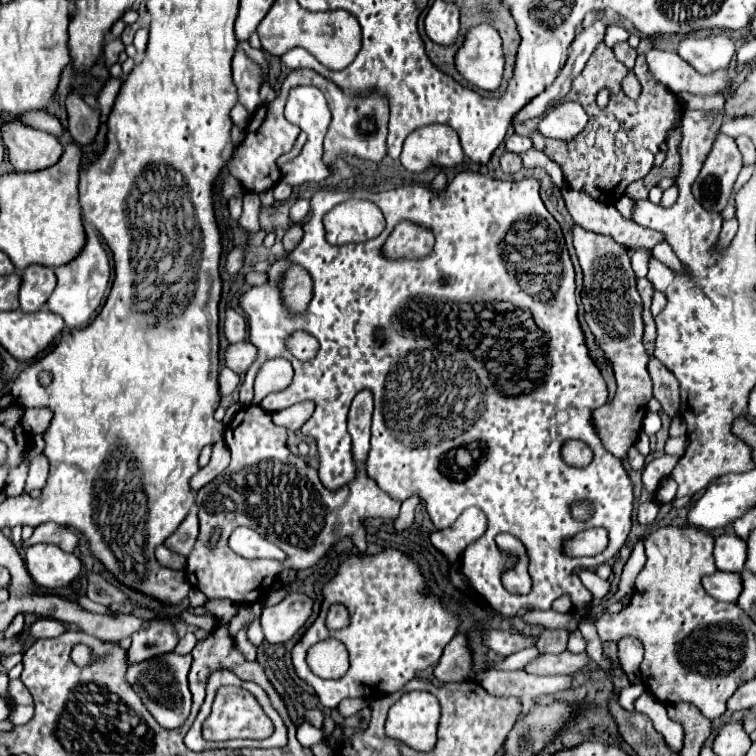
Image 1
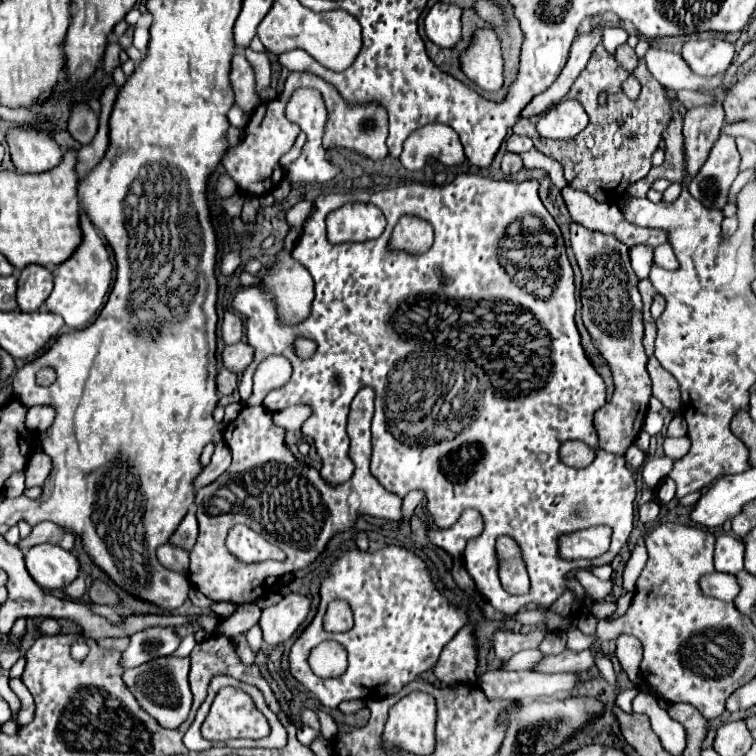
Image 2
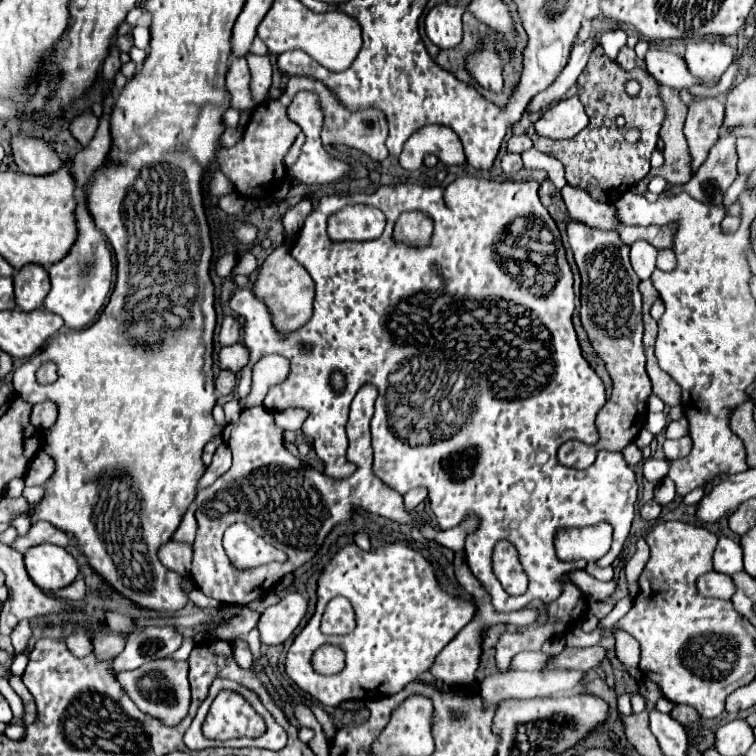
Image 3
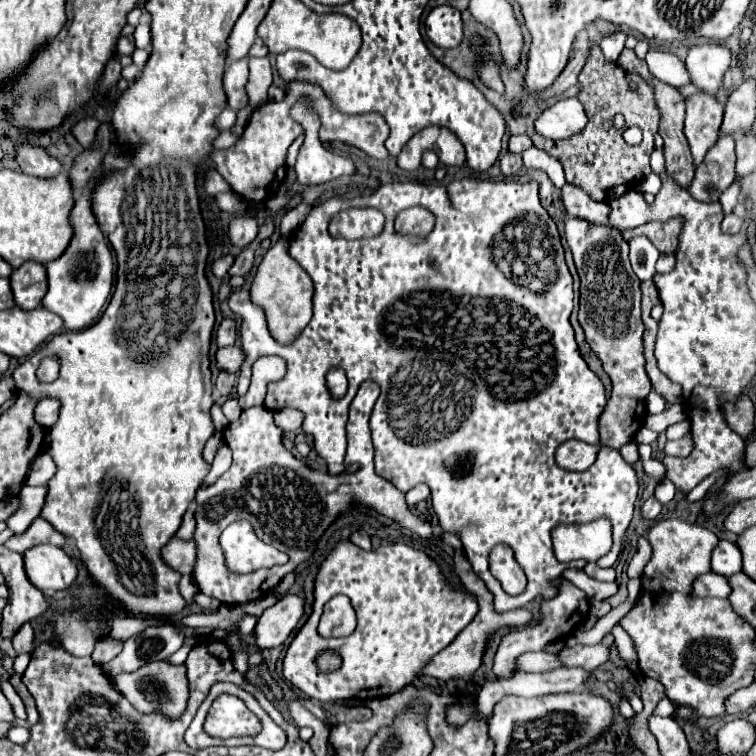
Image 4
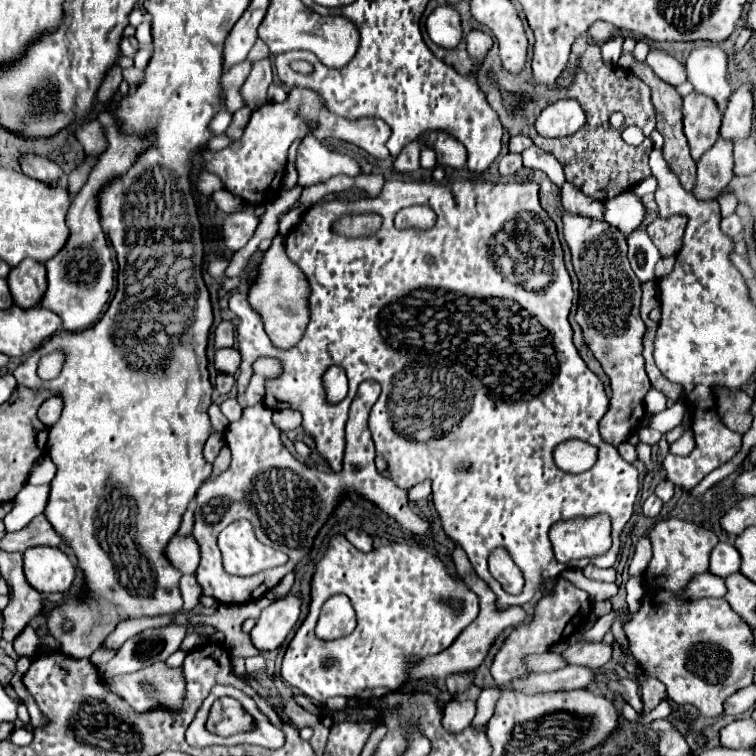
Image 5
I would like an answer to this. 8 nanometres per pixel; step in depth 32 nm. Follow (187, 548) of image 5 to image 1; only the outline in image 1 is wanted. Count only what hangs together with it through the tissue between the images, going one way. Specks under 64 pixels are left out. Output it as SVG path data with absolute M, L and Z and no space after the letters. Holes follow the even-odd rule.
M164 544L156 548L156 560L166 566L166 568L172 568L172 570L184 570L186 568L186 556L178 554L178 552L172 552L170 548L166 548Z

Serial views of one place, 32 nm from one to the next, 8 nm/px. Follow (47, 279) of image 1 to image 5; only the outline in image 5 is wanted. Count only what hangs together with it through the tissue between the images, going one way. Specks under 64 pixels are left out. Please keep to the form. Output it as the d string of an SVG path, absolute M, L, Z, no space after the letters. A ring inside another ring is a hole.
M24 258L18 266L10 270L6 282L16 306L20 308L38 306L46 290L46 268L44 264L32 258Z

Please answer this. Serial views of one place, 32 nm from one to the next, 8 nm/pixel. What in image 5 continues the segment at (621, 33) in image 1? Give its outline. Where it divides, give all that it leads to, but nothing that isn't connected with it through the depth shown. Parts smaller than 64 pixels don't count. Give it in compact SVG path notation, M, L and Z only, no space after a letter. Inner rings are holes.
M616 36L616 38L612 38L612 40L608 40L608 42L604 42L600 46L602 58L604 58L606 64L612 64L612 66L618 64L618 58L622 54L622 42L624 42L624 38L622 36Z

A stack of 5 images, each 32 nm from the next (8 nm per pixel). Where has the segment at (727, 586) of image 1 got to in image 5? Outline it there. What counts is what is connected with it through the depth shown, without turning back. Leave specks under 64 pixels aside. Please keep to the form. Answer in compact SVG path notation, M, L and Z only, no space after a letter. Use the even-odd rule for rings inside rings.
M704 572L704 574L698 574L694 576L684 592L680 596L684 596L684 600L698 600L698 598L704 598L704 596L712 596L712 598L722 598L726 592L724 588L724 578L720 576L712 576L710 572Z

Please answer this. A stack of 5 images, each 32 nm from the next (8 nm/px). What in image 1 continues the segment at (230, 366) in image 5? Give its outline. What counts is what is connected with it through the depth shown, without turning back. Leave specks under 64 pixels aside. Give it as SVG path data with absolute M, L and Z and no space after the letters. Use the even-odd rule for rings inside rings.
M244 340L244 342L238 342L238 344L230 344L226 348L226 354L224 354L224 364L236 372L236 374L244 374L246 368L256 360L256 348Z

